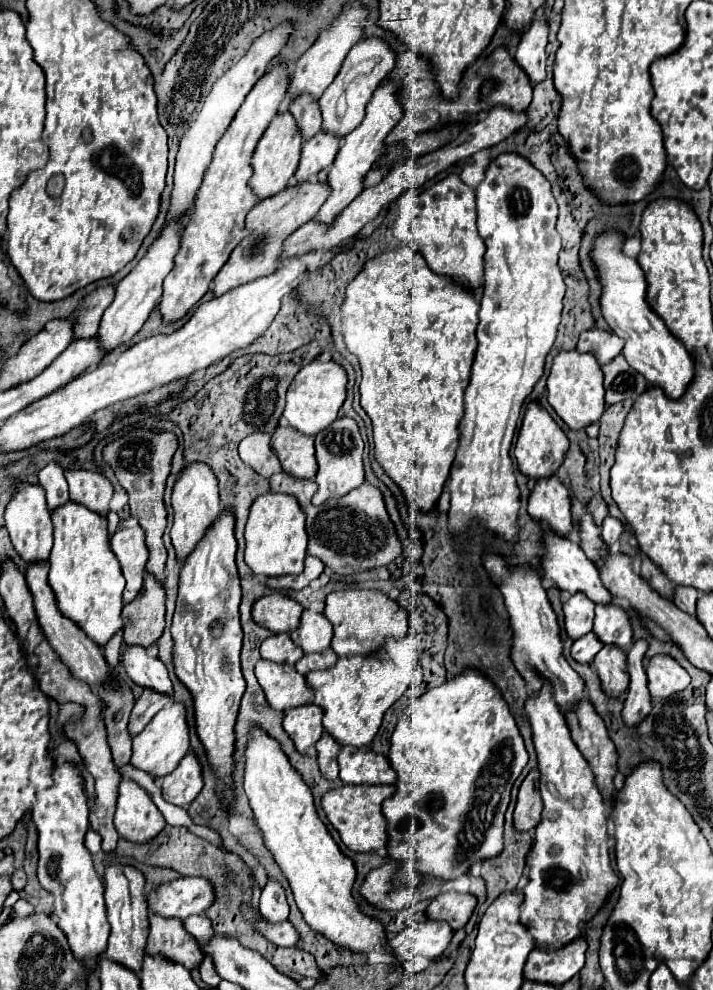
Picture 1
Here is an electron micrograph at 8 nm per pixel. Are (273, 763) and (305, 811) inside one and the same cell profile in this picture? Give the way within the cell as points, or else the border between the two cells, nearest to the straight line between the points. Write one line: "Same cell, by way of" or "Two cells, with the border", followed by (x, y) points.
Same cell, by way of (279, 783), (310, 808)

